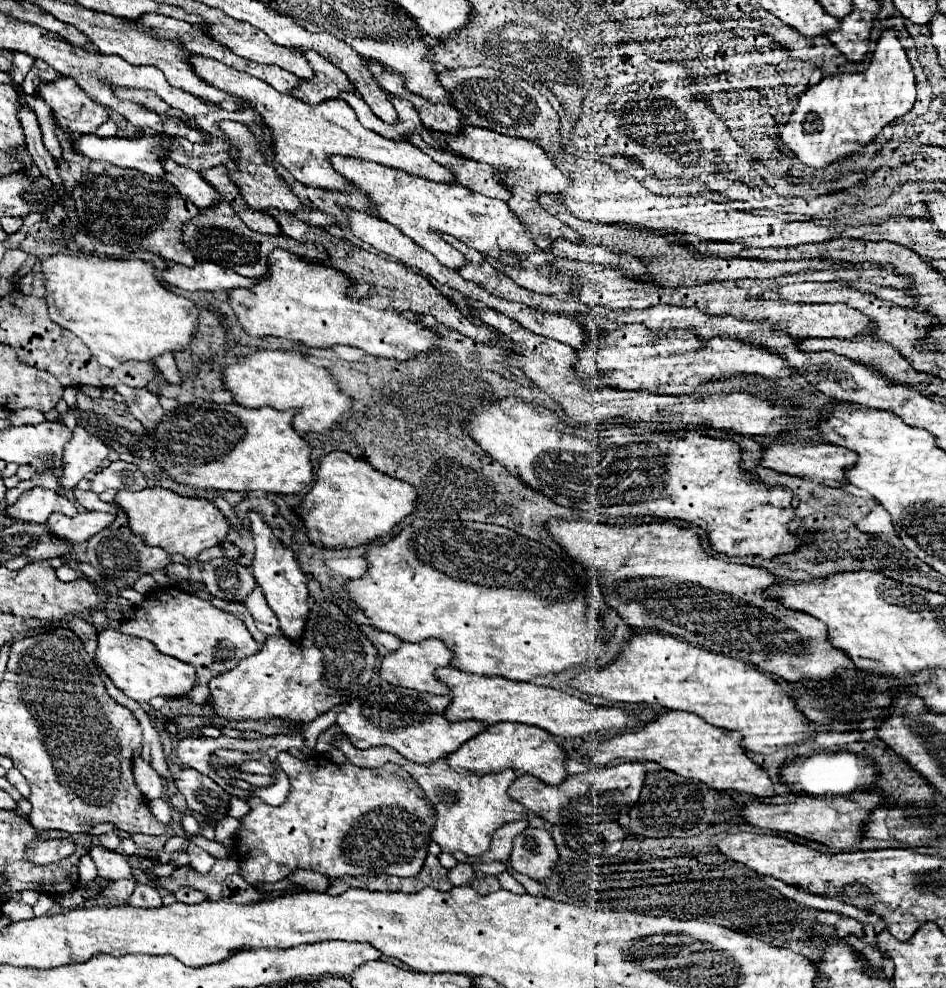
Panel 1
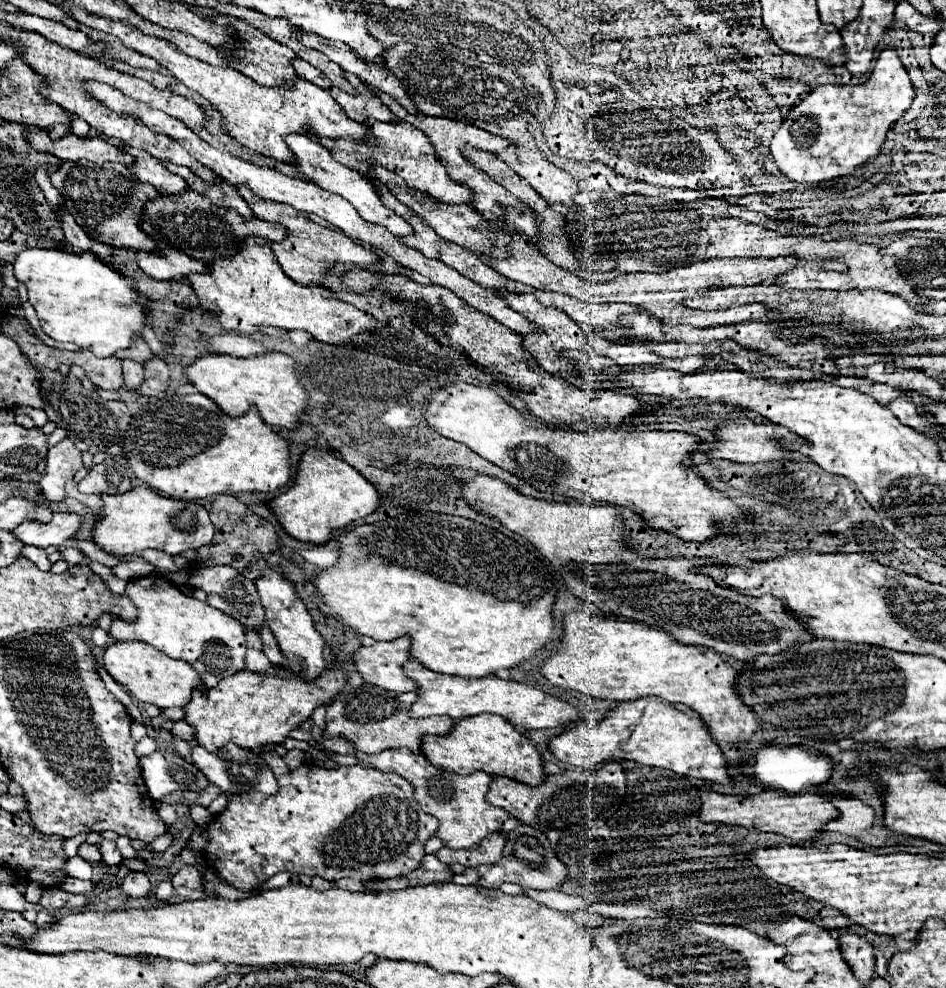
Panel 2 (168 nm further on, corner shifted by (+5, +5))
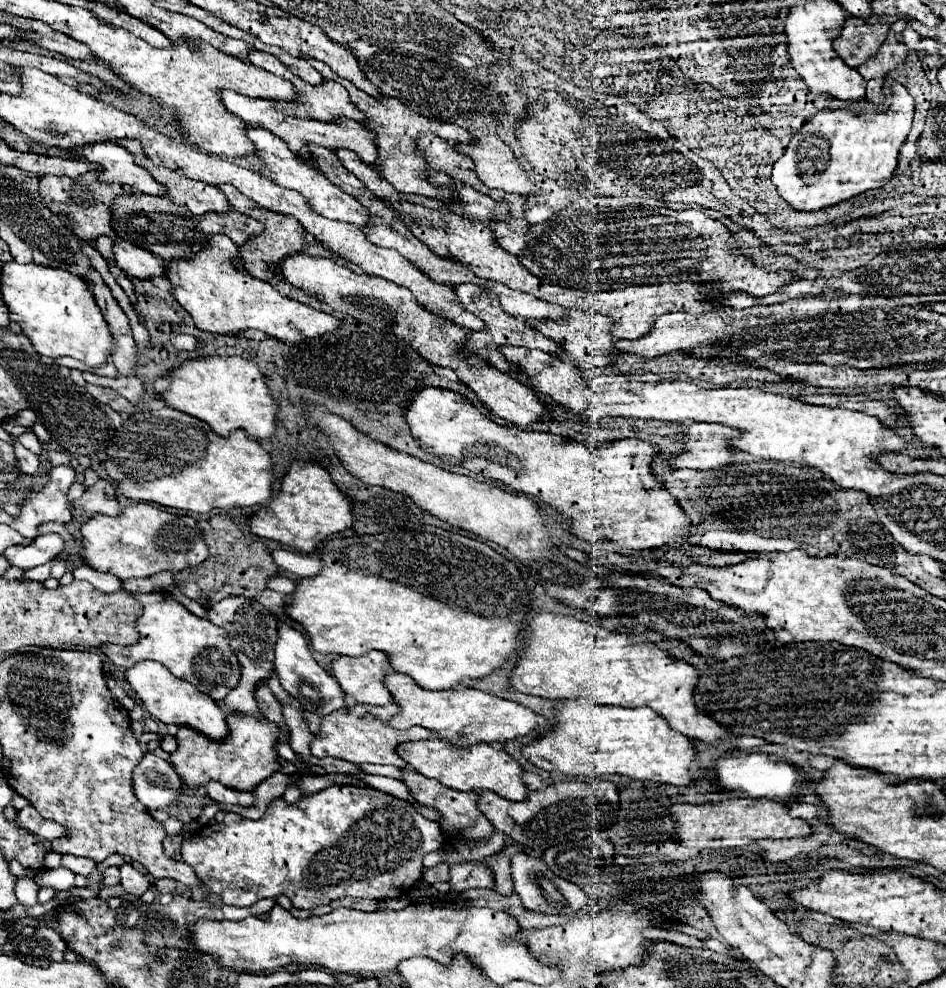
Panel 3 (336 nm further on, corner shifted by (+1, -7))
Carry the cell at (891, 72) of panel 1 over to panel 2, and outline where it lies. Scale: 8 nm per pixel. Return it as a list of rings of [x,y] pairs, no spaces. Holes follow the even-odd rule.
[[[886,47],[868,77],[862,85],[818,85],[814,87],[784,119],[782,127],[774,133],[770,151],[774,155],[774,161],[778,169],[792,181],[798,181],[802,185],[822,185],[824,181],[852,175],[856,167],[866,163],[868,159],[874,159],[880,153],[880,147],[886,139],[886,133],[894,121],[898,121],[906,109],[910,107],[914,99],[914,89],[908,77],[908,71],[904,69],[896,49]]]

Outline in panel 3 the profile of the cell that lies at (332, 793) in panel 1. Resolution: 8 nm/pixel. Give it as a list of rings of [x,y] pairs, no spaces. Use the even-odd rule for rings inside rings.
[[[330,785],[324,791],[302,797],[298,803],[288,805],[276,799],[258,821],[244,819],[236,813],[226,813],[222,823],[202,827],[198,833],[182,841],[182,861],[188,863],[200,885],[190,887],[190,899],[206,901],[208,895],[218,895],[224,905],[250,907],[260,899],[286,895],[296,909],[314,909],[328,905],[340,897],[358,899],[394,899],[414,887],[422,877],[422,857],[438,851],[444,843],[440,825],[424,819],[410,803],[396,799],[372,787]]]

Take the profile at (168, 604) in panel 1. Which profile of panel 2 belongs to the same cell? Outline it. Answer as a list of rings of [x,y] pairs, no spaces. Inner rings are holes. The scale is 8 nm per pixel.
[[[148,575],[130,579],[126,587],[126,597],[136,605],[138,619],[136,621],[120,621],[112,623],[110,635],[118,641],[146,641],[158,651],[166,653],[172,659],[188,661],[198,673],[202,683],[210,689],[222,677],[228,677],[246,663],[246,639],[242,625],[228,617],[226,613],[202,603],[194,597],[186,597],[172,581],[162,575]]]

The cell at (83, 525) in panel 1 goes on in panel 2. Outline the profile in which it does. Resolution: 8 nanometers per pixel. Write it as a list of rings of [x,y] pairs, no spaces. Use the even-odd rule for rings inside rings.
[[[56,513],[50,523],[40,523],[40,521],[24,521],[18,525],[12,533],[24,541],[26,545],[36,545],[36,547],[62,547],[70,537],[74,537],[80,531],[82,517],[74,513]]]

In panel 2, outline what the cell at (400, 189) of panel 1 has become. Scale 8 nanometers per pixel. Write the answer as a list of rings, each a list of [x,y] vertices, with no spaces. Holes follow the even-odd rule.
[[[288,135],[286,143],[294,151],[294,155],[296,155],[296,167],[308,179],[312,179],[316,185],[320,185],[322,189],[326,189],[330,193],[336,193],[336,195],[342,195],[344,199],[348,199],[356,207],[356,211],[360,213],[360,217],[364,217],[370,223],[378,223],[378,225],[386,227],[390,233],[394,233],[398,237],[404,237],[404,235],[408,237],[408,233],[412,233],[412,227],[398,213],[388,211],[388,207],[384,207],[384,203],[380,201],[380,189],[376,189],[376,183],[370,181],[368,177],[360,175],[358,171],[354,171],[354,169],[338,163],[332,157],[330,149],[326,149],[324,145],[316,143],[314,139],[310,139],[306,135]]]

